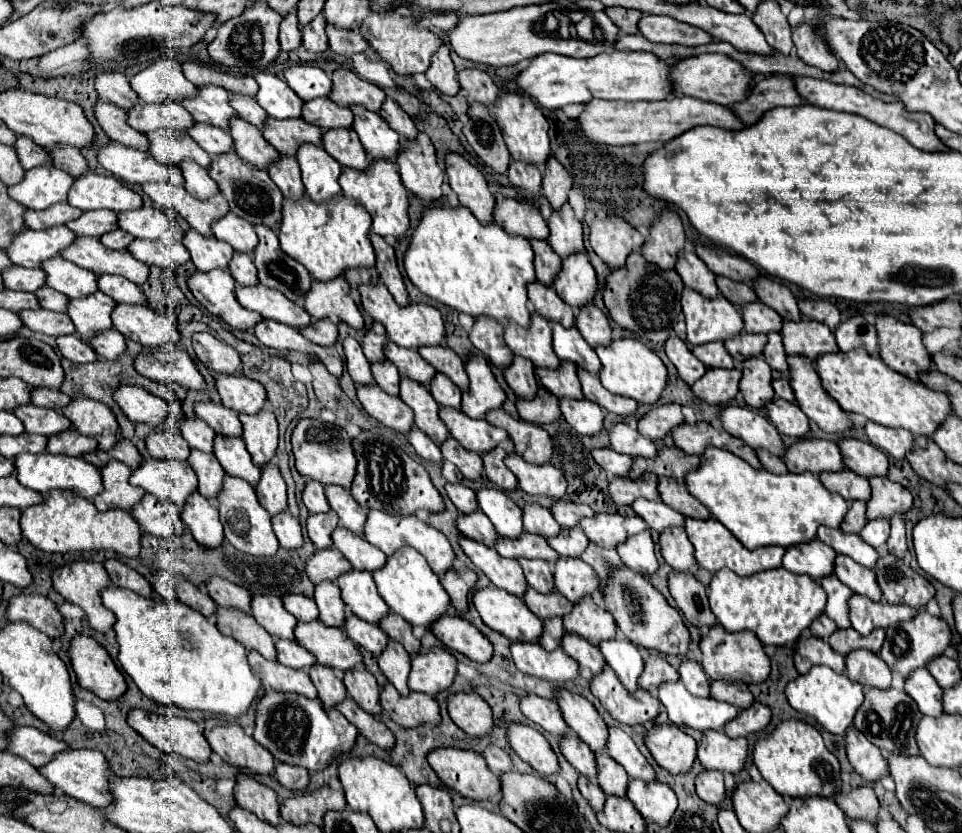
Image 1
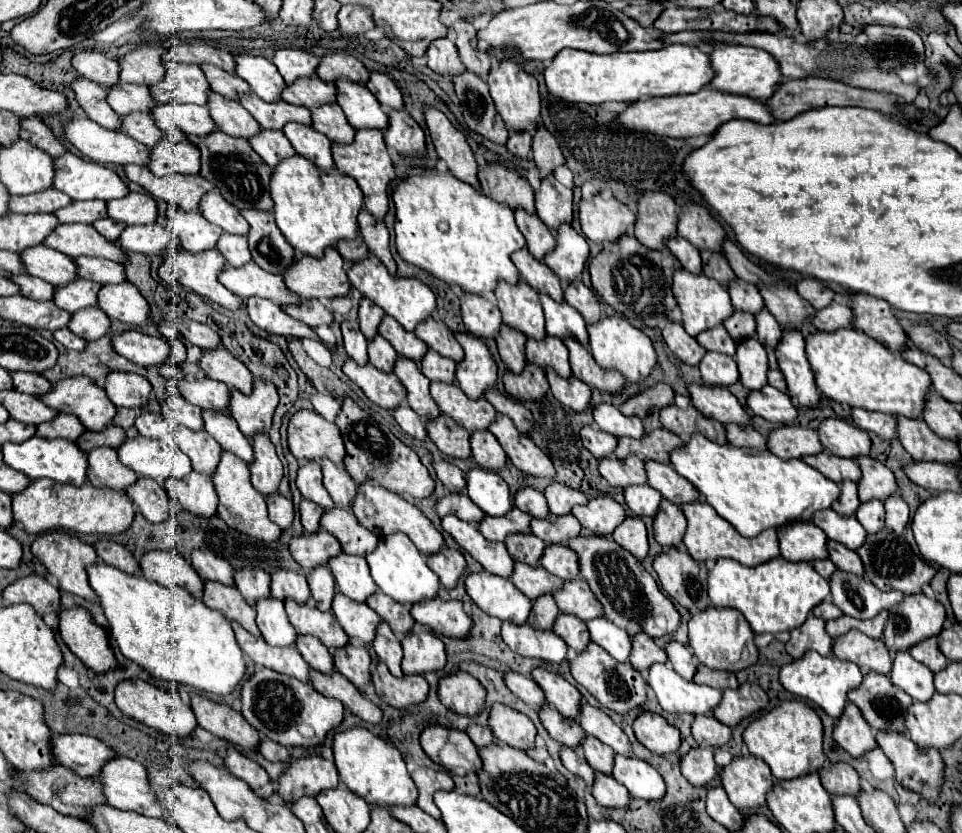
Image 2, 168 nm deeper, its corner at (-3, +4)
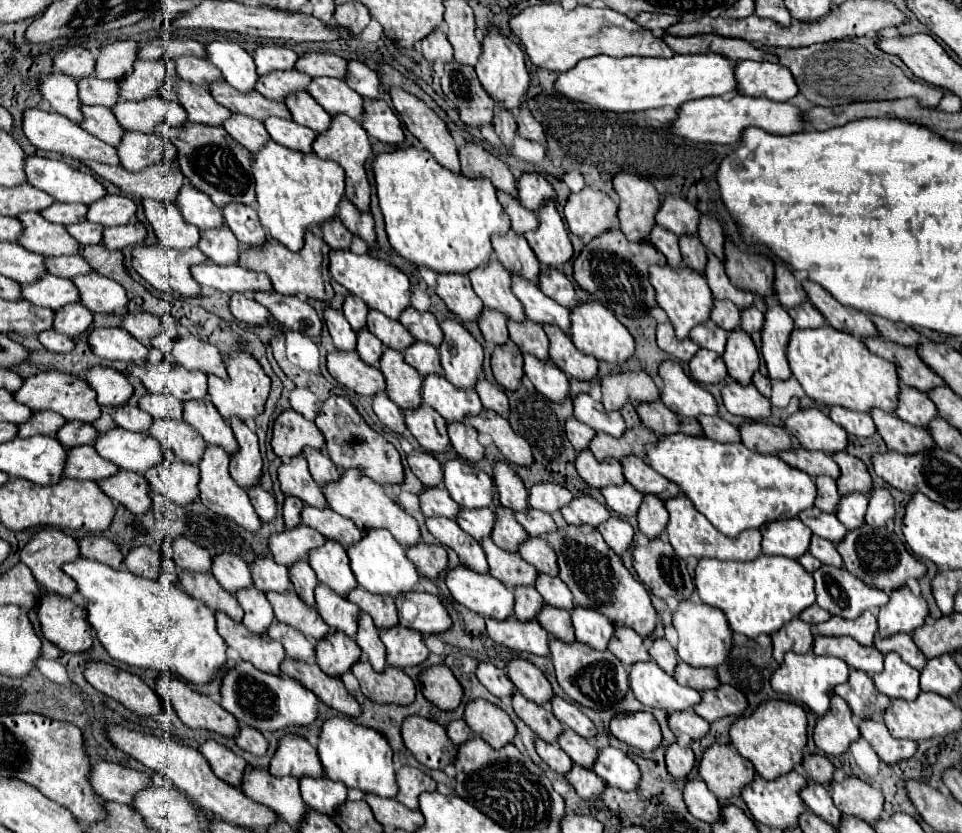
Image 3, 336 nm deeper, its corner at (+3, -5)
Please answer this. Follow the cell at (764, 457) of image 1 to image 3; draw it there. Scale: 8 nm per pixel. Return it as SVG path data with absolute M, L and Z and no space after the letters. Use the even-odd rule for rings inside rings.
M696 417L704 429L704 435L718 443L740 443L740 433L728 421L716 417Z

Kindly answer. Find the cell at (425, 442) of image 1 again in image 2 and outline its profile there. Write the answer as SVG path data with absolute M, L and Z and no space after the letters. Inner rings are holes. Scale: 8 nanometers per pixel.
M408 404L398 406L392 414L394 414L396 422L400 424L400 428L402 428L406 434L410 434L412 438L416 438L416 440L420 440L420 442L426 442L426 440L428 440L428 436L426 436L426 426L424 426L422 418L420 418L414 410L410 410Z

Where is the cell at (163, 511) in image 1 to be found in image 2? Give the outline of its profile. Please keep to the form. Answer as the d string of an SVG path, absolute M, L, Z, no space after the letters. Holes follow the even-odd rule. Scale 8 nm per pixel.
M138 478L138 482L126 490L126 496L136 502L148 522L160 524L172 516L172 504L166 488L150 478Z

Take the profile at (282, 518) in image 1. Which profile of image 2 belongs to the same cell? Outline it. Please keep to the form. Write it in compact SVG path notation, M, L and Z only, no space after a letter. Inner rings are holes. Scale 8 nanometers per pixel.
M270 494L266 496L266 504L268 504L268 518L278 524L282 530L290 528L292 520L294 520L294 506L288 498L284 498L282 494Z

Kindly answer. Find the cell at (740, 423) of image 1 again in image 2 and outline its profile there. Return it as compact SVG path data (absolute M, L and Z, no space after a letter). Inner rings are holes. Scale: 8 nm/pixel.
M692 384L690 388L692 404L704 416L718 420L722 424L746 424L752 426L752 414L740 406L734 394L730 394L722 386L704 386Z

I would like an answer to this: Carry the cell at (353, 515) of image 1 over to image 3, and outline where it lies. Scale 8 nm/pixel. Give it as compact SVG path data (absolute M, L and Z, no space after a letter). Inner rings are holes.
M322 447L322 449L304 449L304 457L308 459L308 465L310 465L310 473L314 477L314 481L324 487L328 481L336 481L340 477L340 469L336 465L332 465L332 459L328 457L328 451Z

